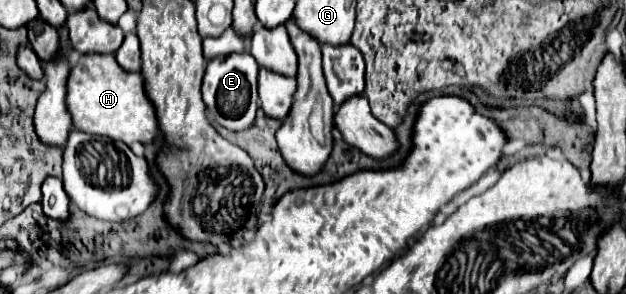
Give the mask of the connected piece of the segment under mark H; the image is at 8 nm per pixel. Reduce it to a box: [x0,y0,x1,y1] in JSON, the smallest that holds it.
[66,55,158,145]

